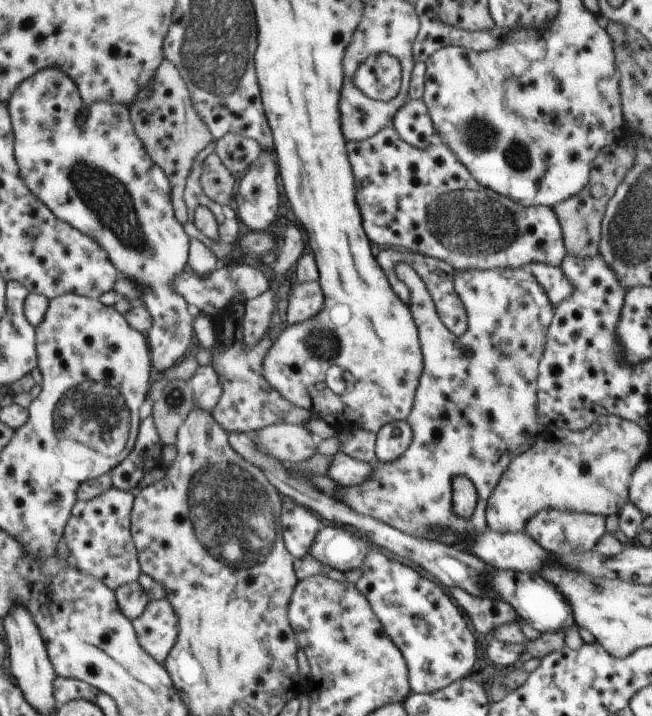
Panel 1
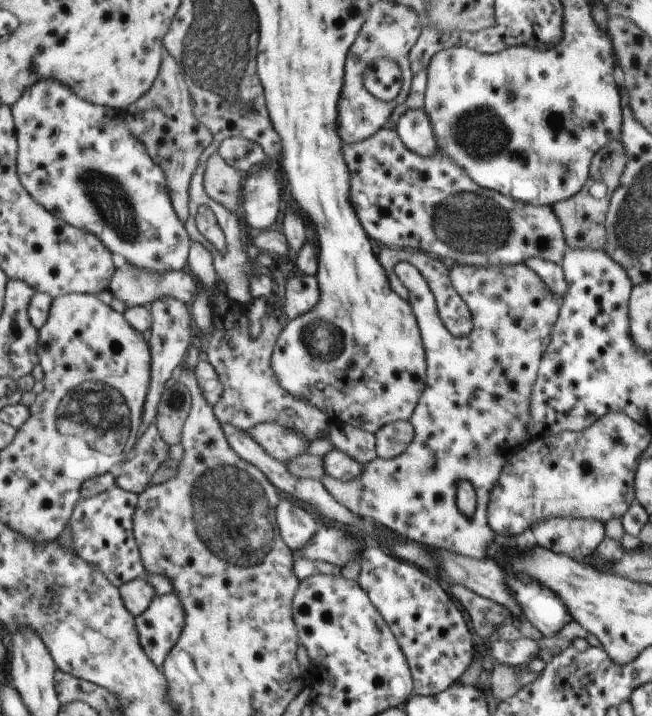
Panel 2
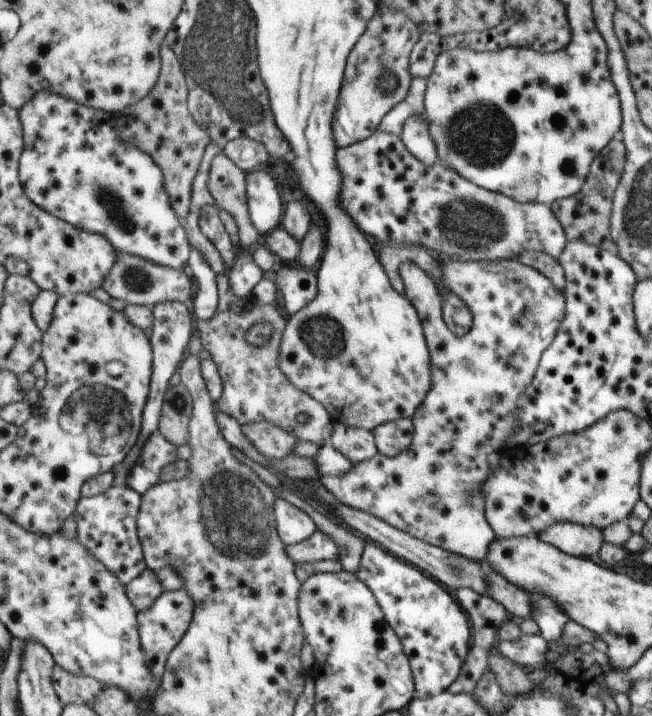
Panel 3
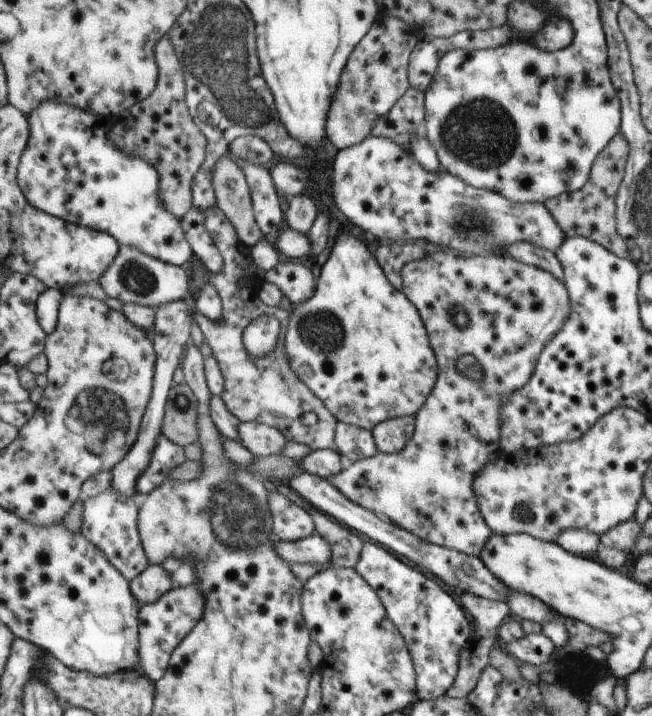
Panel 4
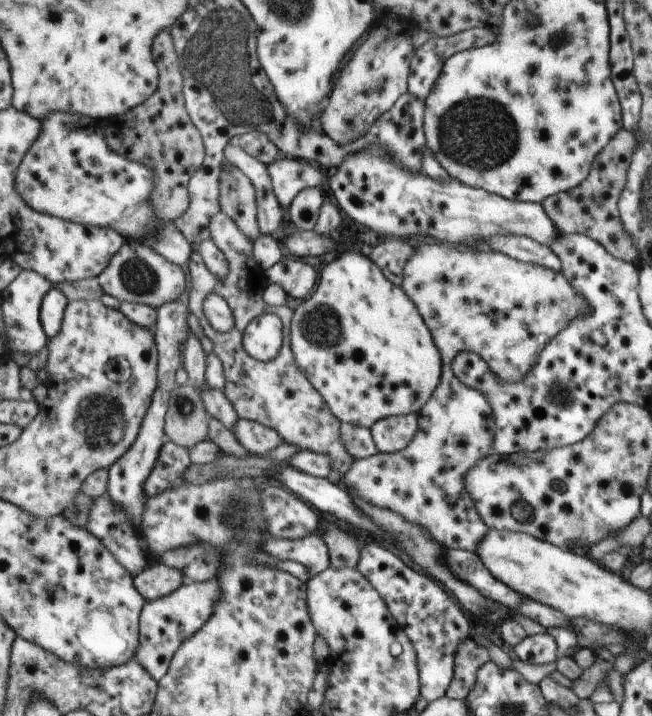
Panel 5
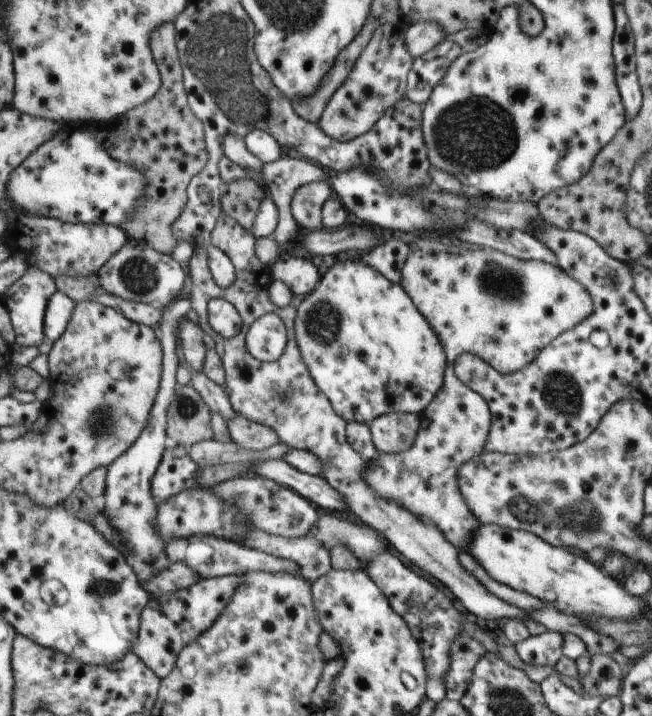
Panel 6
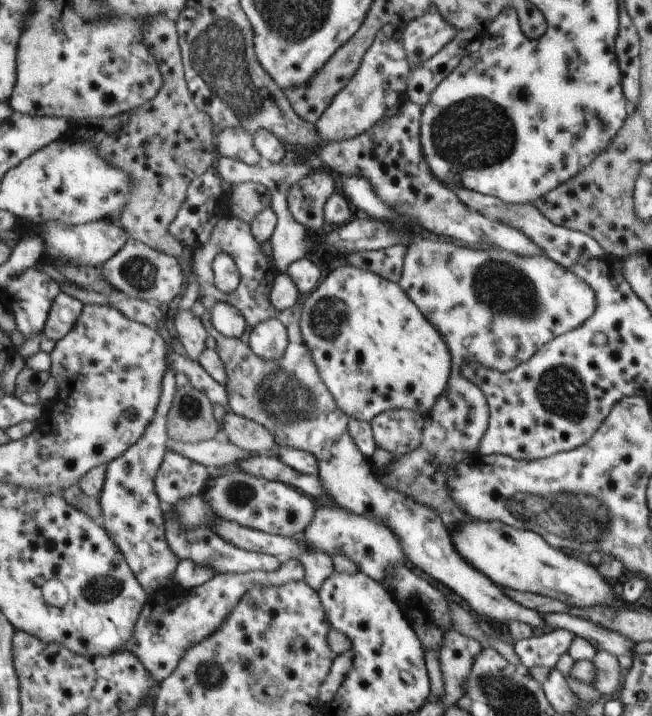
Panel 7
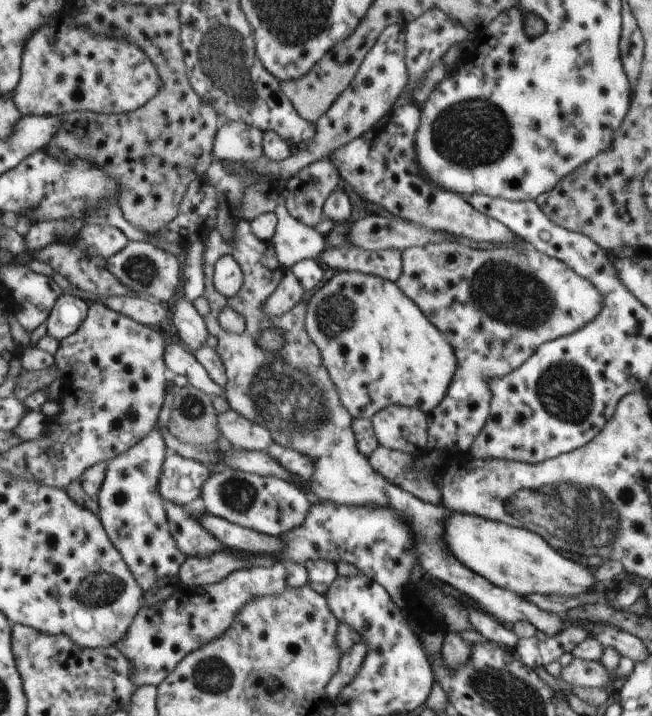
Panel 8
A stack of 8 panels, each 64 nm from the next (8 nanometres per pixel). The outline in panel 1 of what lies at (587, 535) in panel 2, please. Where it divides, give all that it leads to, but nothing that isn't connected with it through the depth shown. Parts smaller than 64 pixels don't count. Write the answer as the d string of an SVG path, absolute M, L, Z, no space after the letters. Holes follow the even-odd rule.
M541 510L533 518L527 521L525 529L543 550L556 555L581 554L594 550L599 538L603 536L606 528L606 518L594 514L579 514L576 512L559 512L558 510Z

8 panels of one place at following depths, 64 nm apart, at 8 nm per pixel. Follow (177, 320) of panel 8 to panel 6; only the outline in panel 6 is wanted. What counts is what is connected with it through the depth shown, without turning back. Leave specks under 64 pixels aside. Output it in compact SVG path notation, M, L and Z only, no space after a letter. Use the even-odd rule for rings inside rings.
M185 318L179 326L178 336L180 341L183 342L182 350L184 360L186 361L189 369L203 372L203 328L200 324L194 324L188 318Z

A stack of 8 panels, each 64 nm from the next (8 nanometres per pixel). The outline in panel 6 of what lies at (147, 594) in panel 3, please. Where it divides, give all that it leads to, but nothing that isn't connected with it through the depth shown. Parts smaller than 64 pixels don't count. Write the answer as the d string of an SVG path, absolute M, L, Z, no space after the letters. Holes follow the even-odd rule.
M183 562L173 563L167 570L159 572L155 578L142 582L143 588L152 596L161 596L167 592L177 592L181 589L191 588L193 584L201 582L201 574L191 570L191 566Z

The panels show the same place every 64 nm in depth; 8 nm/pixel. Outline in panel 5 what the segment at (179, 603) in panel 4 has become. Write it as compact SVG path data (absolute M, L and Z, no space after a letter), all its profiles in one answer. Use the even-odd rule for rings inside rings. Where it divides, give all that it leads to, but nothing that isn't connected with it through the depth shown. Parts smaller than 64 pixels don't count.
M216 579L197 581L190 585L183 585L167 596L151 600L143 607L137 660L149 670L149 674L155 680L161 681L167 676L175 653L181 648L183 642L193 638L203 628L219 596L221 592Z

